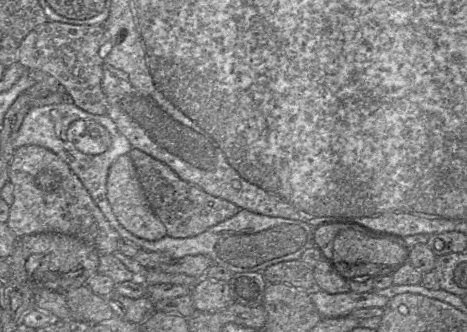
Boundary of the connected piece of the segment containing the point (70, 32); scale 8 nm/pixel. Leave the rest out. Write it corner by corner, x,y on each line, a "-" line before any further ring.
46,21
19,43
18,62
27,71
43,71
55,78
69,100
79,108
91,114
106,115
107,100
101,83
108,48
108,34
101,24
71,25

